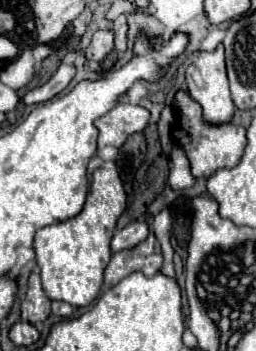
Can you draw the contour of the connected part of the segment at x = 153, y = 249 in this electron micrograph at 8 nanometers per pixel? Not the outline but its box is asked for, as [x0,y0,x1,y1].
[105,232,163,287]

